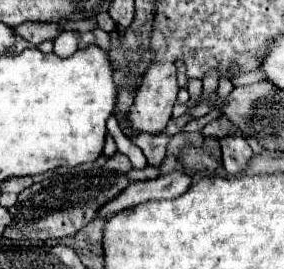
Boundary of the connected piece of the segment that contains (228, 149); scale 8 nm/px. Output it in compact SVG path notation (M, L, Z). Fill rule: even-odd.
M226 135L222 141L222 159L224 159L224 169L228 175L238 175L248 159L254 155L248 141L242 135Z

